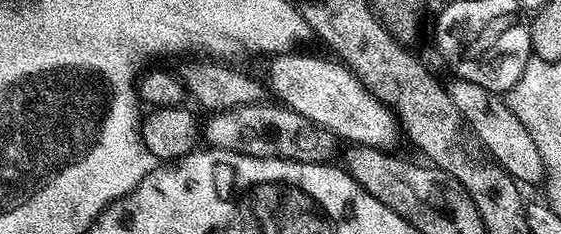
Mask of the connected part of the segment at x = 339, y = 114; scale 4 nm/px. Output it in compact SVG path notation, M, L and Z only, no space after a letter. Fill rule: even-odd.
M296 53L278 54L269 61L272 63L268 66L268 86L276 93L277 103L289 106L294 112L306 116L306 120L314 120L314 124L326 128L337 139L344 141L345 138L345 143L391 147L395 129L389 111L344 62Z

